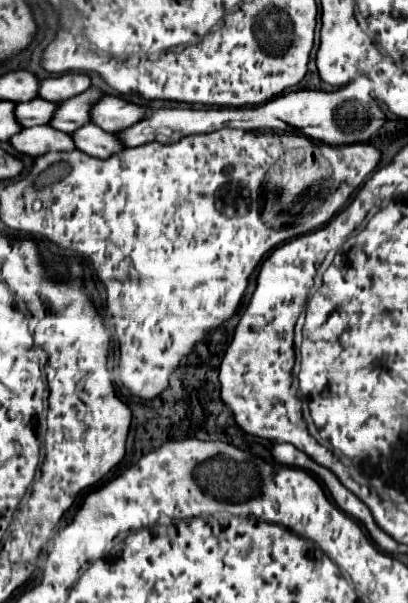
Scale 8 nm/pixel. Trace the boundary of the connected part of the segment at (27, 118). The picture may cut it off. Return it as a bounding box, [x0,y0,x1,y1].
[16,98,56,128]

